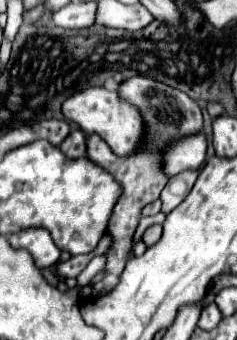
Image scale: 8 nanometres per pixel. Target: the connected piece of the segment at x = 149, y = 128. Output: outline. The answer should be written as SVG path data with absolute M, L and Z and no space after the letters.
M134 75L134 77L124 79L118 85L118 93L120 93L120 97L124 97L124 101L128 101L130 105L136 105L140 109L140 115L144 117L144 143L140 145L140 149L136 153L132 153L128 157L116 157L116 153L112 153L112 149L108 149L108 145L104 145L104 141L100 141L100 137L88 135L88 139L86 139L88 159L92 163L100 165L104 171L108 171L122 187L122 193L112 209L112 217L108 223L108 231L114 237L114 243L112 243L112 249L106 253L106 269L104 269L106 277L94 285L94 295L104 295L114 289L114 285L128 261L132 235L138 227L142 207L156 201L160 197L160 191L164 189L164 185L170 179L164 173L164 153L166 153L168 145L172 145L172 141L178 141L178 139L184 139L188 135L196 135L202 131L202 113L200 113L200 107L196 105L196 101L190 99L186 93L172 89L166 83L160 83L150 77Z

